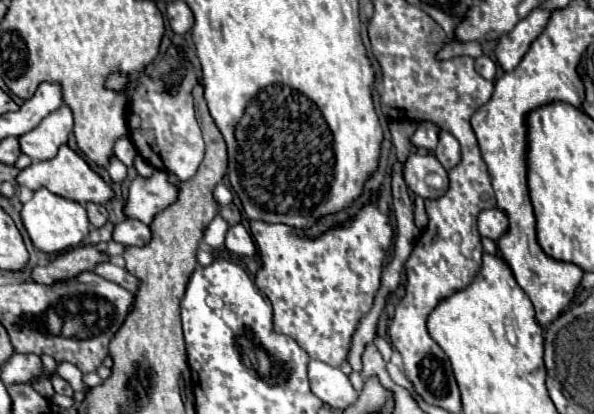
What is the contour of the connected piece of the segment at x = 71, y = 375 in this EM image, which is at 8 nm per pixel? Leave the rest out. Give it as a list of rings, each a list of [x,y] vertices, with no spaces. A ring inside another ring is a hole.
[[[61,362],[61,364],[57,364],[57,372],[59,372],[59,374],[73,386],[75,392],[79,392],[79,390],[89,392],[89,388],[85,388],[85,384],[83,384],[83,374],[81,374],[81,370],[75,368],[73,364],[65,364],[65,362]]]

